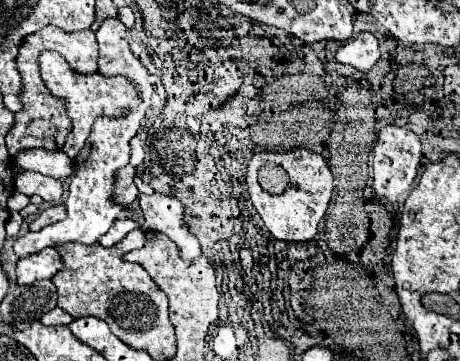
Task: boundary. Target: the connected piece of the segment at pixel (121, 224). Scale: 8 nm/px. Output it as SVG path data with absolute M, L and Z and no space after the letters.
M118 217L118 219L114 221L114 225L112 225L112 229L108 229L108 233L104 235L104 245L106 245L106 247L116 245L118 241L122 241L122 239L124 239L130 231L134 231L134 229L142 229L142 225L136 223L134 219L130 219L130 217Z

